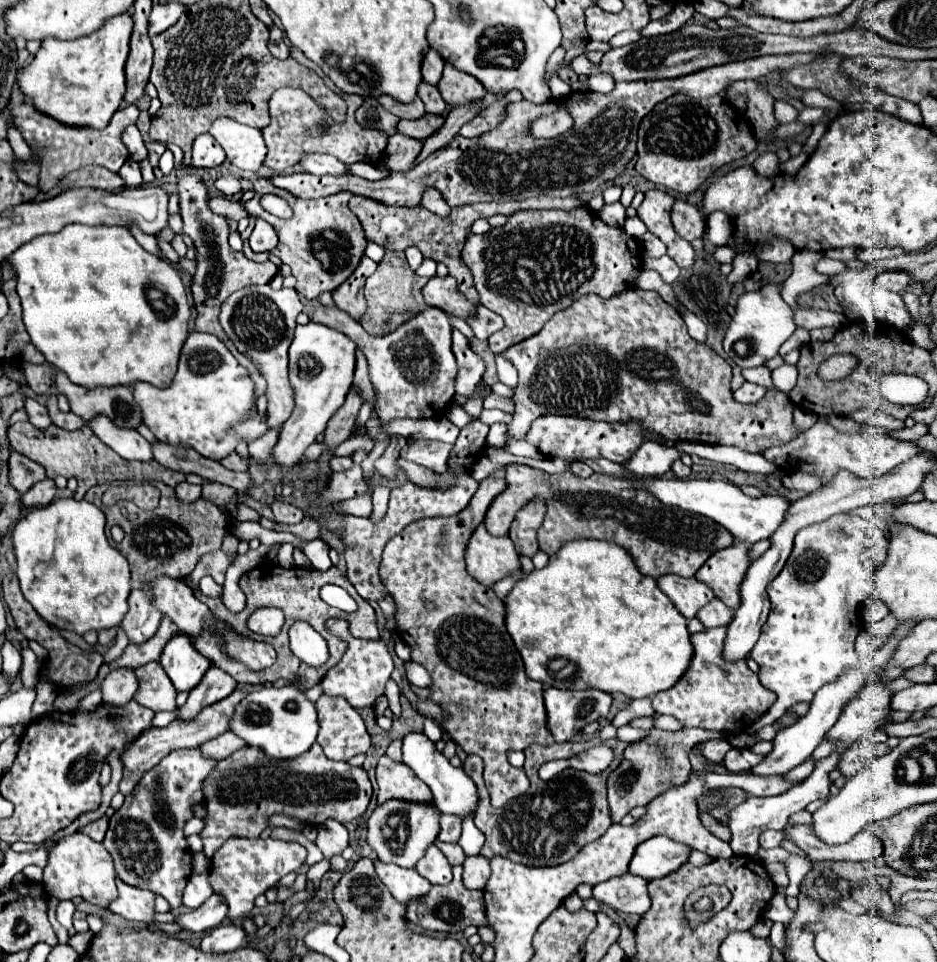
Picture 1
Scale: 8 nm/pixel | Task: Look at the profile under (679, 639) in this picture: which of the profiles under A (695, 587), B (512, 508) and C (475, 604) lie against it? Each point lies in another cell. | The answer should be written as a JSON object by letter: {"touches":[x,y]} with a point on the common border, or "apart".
{"A":{"touches":[670,600]},"B":{"touches":[615,544]},"C":{"touches":[516,648]}}

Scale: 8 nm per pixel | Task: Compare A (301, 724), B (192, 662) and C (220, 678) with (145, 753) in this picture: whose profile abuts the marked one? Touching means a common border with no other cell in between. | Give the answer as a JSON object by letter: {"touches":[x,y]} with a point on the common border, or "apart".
{"A":{"touches":[234,710]},"B":"apart","C":{"touches":[205,707]}}

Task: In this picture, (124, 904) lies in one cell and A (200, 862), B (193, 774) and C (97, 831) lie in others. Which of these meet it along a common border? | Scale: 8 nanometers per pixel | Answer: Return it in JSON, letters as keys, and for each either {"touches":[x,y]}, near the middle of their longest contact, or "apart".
{"A":"apart","B":{"touches":[135,886]},"C":"apart"}

